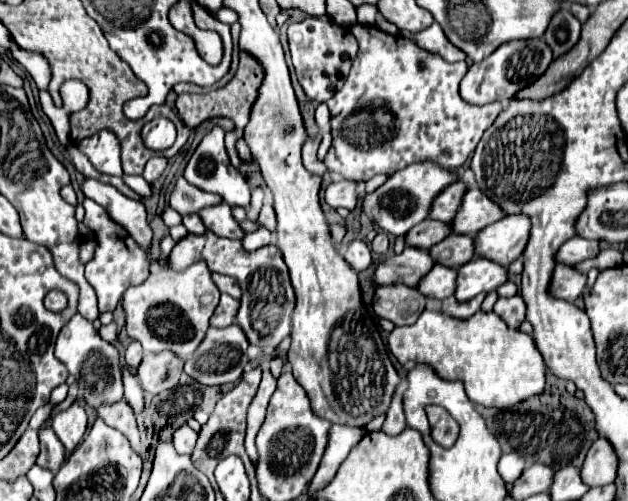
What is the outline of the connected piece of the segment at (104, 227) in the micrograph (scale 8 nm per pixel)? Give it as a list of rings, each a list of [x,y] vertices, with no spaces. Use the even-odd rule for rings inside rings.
[[[85,198],[83,200],[85,206],[85,226],[91,226],[91,230],[97,236],[97,250],[95,250],[95,258],[91,262],[85,264],[85,278],[87,282],[95,288],[97,292],[97,300],[99,300],[99,312],[113,312],[115,306],[119,304],[121,296],[125,294],[125,290],[129,286],[137,286],[141,284],[147,276],[149,276],[149,262],[147,256],[143,252],[143,248],[139,248],[133,240],[131,240],[131,250],[127,248],[127,230],[123,230],[119,224],[115,224],[107,210],[103,210],[97,202]]]

